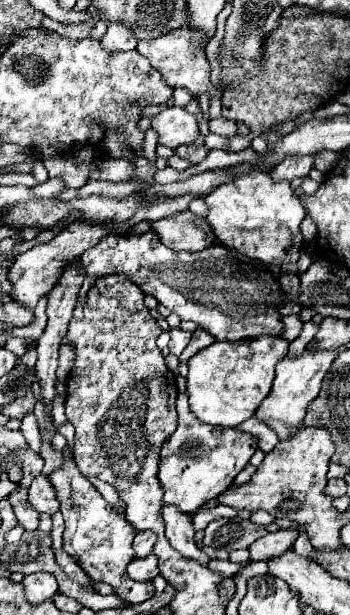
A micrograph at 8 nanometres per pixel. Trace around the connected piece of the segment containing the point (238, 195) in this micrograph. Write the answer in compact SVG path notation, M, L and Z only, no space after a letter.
M247 173L233 183L213 189L205 197L205 203L209 205L207 221L223 247L267 267L283 267L299 261L303 251L301 221L307 213L289 181L275 183L269 173Z

